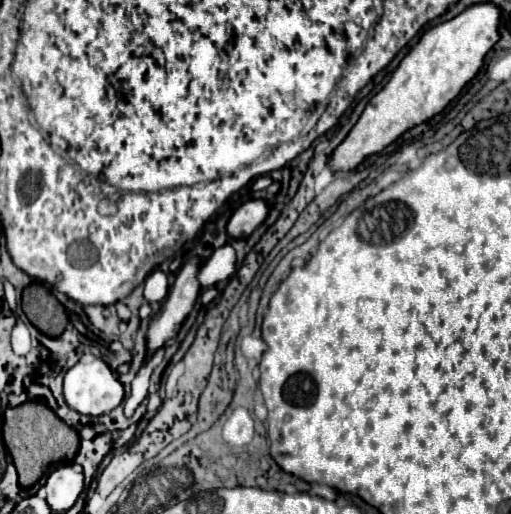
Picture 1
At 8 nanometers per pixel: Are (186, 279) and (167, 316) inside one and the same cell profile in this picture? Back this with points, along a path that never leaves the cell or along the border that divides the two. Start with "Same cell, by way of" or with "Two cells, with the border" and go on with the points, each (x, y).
Same cell, by way of (174, 296)

